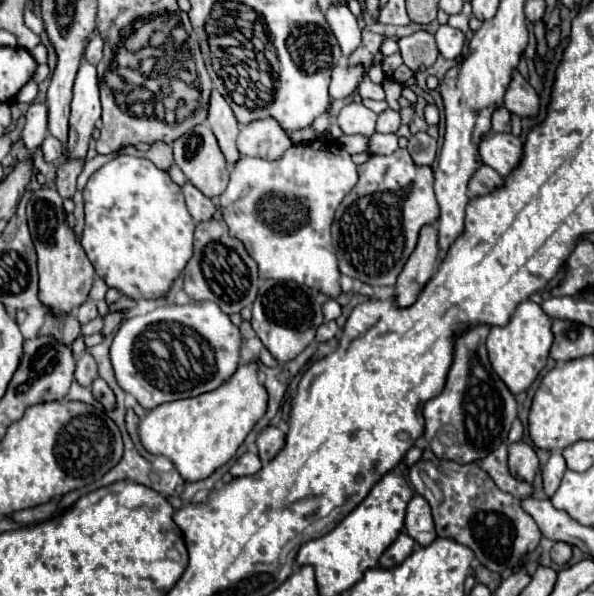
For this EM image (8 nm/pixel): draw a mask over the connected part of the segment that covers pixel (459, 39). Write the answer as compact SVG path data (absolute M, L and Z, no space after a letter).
M439 26L437 34L435 34L435 40L437 40L437 48L439 48L439 54L443 58L457 58L463 50L463 44L465 44L465 34L461 30L455 30L451 26Z

